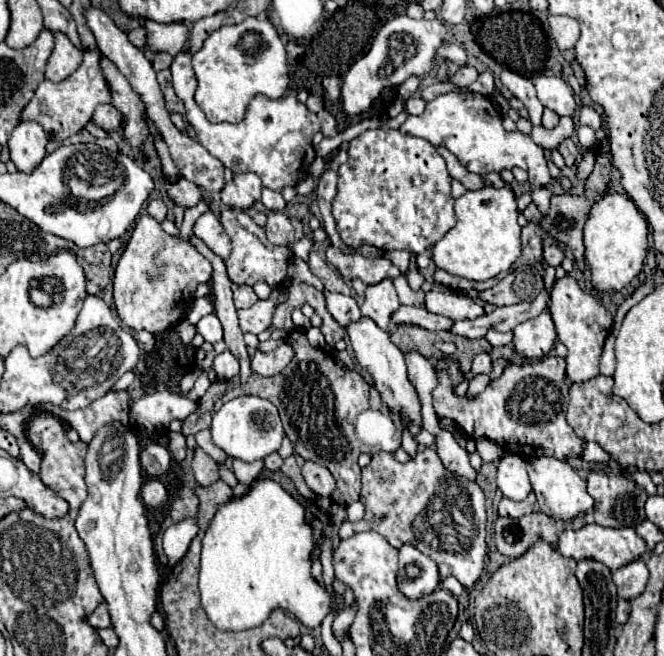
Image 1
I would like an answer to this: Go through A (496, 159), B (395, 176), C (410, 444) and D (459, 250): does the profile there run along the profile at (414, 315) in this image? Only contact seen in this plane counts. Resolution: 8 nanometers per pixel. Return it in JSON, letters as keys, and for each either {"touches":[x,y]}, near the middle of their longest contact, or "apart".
{"A":"apart","B":"apart","C":"apart","D":"apart"}

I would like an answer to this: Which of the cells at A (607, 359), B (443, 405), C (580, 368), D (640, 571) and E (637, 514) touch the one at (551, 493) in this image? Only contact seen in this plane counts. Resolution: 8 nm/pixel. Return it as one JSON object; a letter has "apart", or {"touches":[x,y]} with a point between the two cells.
{"A":"apart","B":{"touches":[548,456]},"C":"apart","D":"apart","E":{"touches":[590,496]}}

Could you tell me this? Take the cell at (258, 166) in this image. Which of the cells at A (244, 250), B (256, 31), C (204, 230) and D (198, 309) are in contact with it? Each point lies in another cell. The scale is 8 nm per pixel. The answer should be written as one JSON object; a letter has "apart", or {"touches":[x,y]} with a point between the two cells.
{"A":"apart","B":{"touches":[223,120]},"C":"apart","D":"apart"}

